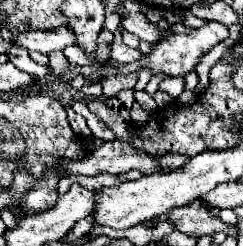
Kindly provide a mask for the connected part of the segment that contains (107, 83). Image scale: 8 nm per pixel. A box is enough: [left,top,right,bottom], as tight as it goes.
[102,74,138,96]

